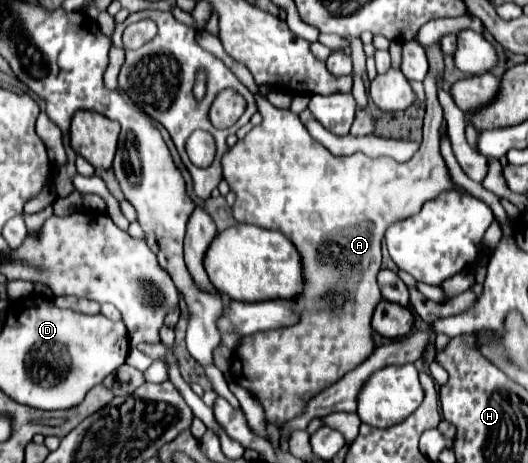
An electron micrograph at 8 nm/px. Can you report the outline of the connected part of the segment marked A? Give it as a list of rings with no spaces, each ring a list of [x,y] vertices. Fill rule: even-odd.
[[[208,31],[198,33],[198,43],[206,51],[220,57],[226,67],[232,69],[232,73],[252,91],[256,97],[258,111],[262,113],[264,121],[262,125],[254,127],[246,139],[238,141],[232,149],[228,149],[222,157],[222,169],[224,179],[228,181],[230,189],[236,193],[236,203],[232,207],[234,217],[240,223],[254,223],[258,227],[266,229],[278,229],[288,239],[294,241],[302,255],[304,265],[304,279],[306,287],[302,295],[296,297],[296,303],[300,303],[300,323],[294,327],[282,327],[274,331],[262,331],[254,333],[242,339],[242,345],[238,347],[234,361],[232,361],[232,377],[238,385],[248,389],[252,395],[256,395],[266,411],[268,423],[284,423],[294,419],[306,405],[310,397],[344,377],[344,373],[358,367],[362,361],[366,361],[374,349],[372,341],[371,320],[374,307],[382,299],[376,275],[380,271],[380,241],[384,237],[384,231],[392,221],[404,219],[414,215],[426,201],[436,199],[442,193],[458,191],[458,185],[452,181],[450,171],[440,155],[440,135],[438,127],[442,125],[442,107],[438,103],[438,79],[444,73],[444,53],[438,43],[432,43],[426,47],[430,73],[424,79],[424,91],[426,91],[426,117],[424,117],[424,129],[426,137],[422,141],[420,151],[408,161],[408,163],[396,163],[394,159],[380,157],[370,159],[362,153],[354,153],[348,157],[334,157],[324,149],[318,141],[314,141],[300,121],[298,115],[294,115],[288,109],[276,109],[266,97],[260,95],[258,85],[254,83],[250,71],[232,61],[226,51],[220,45],[220,39],[210,35]]]

